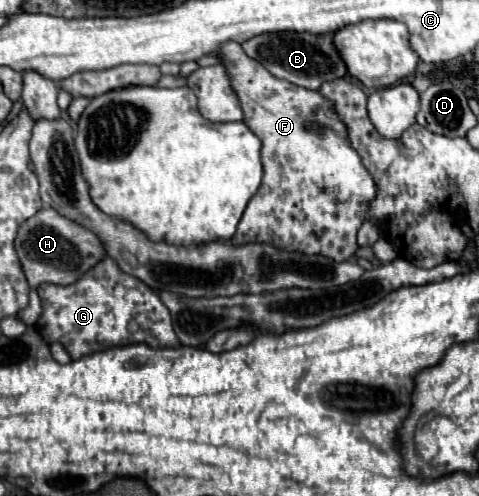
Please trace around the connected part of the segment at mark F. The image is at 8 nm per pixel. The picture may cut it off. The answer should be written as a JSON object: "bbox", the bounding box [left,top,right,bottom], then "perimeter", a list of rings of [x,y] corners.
{"bbox":[220,42,376,262],"perimeter":[[[234,42],[222,44],[220,58],[230,76],[230,86],[240,98],[244,124],[262,140],[260,154],[264,166],[262,184],[248,202],[232,242],[238,240],[238,244],[244,244],[246,240],[266,240],[270,244],[278,244],[278,248],[290,248],[292,252],[302,252],[308,256],[322,254],[334,262],[348,260],[358,248],[356,234],[366,220],[366,204],[374,198],[376,188],[372,176],[362,166],[360,156],[350,146],[346,128],[342,128],[342,122],[338,116],[334,116],[330,102],[316,90],[298,88],[296,84],[270,76],[262,64],[250,60]]]}

